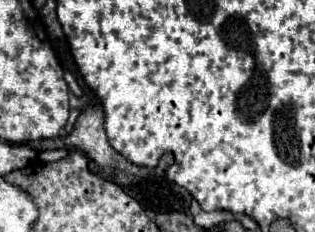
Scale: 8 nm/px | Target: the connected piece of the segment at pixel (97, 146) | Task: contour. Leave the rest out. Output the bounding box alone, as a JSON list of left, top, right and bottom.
[64,106,188,212]

